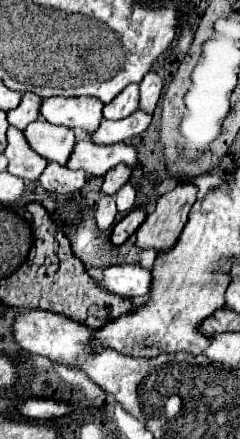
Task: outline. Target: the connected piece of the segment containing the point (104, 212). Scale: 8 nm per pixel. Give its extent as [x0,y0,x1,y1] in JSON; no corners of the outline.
[95,194,117,230]

